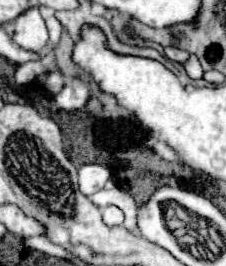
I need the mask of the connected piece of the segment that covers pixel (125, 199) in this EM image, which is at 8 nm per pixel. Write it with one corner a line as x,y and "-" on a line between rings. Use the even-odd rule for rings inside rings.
106,188
106,190
98,192
98,194
94,194
94,202
98,206
102,206
102,208
104,206
118,206
128,220
134,220
134,216
136,216
134,198
132,198
130,192
126,192
122,188

